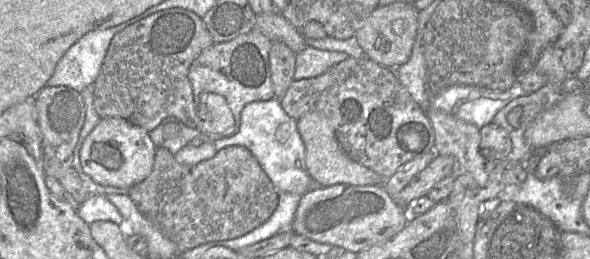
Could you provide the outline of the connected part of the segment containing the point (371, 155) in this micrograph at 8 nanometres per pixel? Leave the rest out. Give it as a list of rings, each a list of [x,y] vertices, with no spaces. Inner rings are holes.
[[[348,57],[319,76],[294,80],[280,99],[280,104],[296,120],[311,111],[323,114],[331,123],[343,151],[354,161],[376,172],[383,180],[391,177],[408,161],[434,150],[434,131],[426,112],[415,102],[393,69],[368,57]]]

